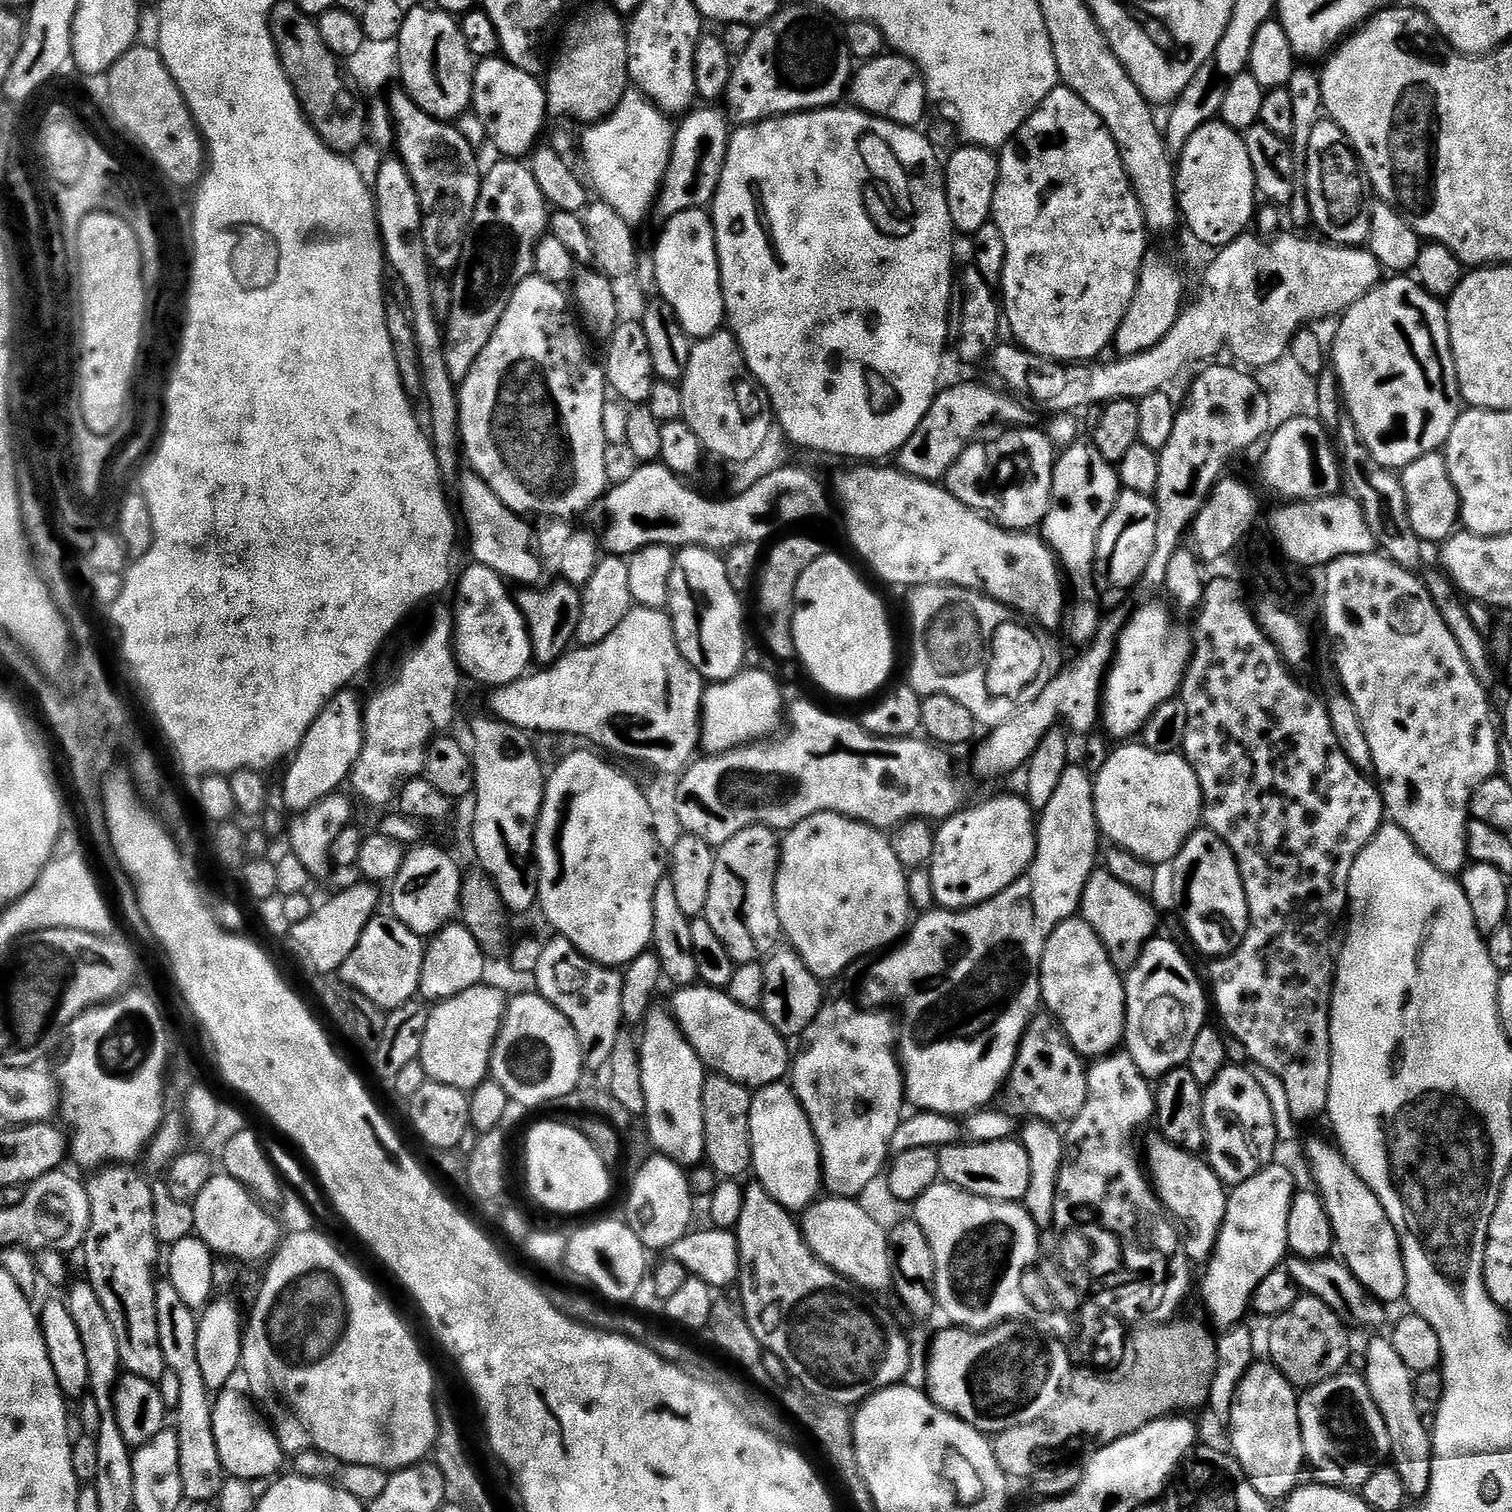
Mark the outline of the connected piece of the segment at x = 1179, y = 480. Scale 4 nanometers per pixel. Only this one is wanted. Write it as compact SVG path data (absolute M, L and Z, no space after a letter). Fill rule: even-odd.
M1213 363L1192 384L1188 392L1188 401L1176 413L1174 430L1170 433L1170 442L1159 449L1160 465L1158 466L1158 486L1156 487L1156 509L1158 510L1158 531L1154 537L1154 554L1150 554L1150 562L1142 574L1138 585L1139 591L1160 592L1166 582L1166 569L1170 567L1170 558L1185 543L1186 533L1191 529L1192 522L1202 510L1202 506L1212 493L1217 480L1225 475L1224 467L1241 454L1250 444L1265 437L1269 431L1268 419L1270 402L1255 375L1241 370L1239 367L1227 368L1224 364Z

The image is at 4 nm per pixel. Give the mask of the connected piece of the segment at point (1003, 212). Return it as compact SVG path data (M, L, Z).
M1057 86L1048 97L1041 102L1040 107L1032 113L1032 117L1016 131L1016 135L1004 145L999 153L1000 177L996 183L996 193L992 203L991 223L1002 230L1002 242L1006 242L1006 258L1004 269L1000 275L998 285L999 295L1002 297L1002 316L1006 321L1006 328L1012 331L1011 339L1021 348L1044 356L1048 360L1061 362L1092 362L1103 354L1116 339L1118 326L1122 326L1122 318L1126 318L1126 310L1136 293L1140 267L1144 256L1150 251L1150 233L1148 225L1144 222L1142 206L1134 194L1134 190L1128 181L1126 170L1122 166L1122 158L1118 154L1118 146L1106 130L1102 118L1078 98L1070 89Z

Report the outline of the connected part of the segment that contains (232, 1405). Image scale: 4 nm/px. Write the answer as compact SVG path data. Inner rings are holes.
M221 1391L215 1397L212 1406L212 1425L214 1442L218 1446L218 1458L231 1479L249 1482L264 1479L267 1481L281 1471L279 1468L286 1459L284 1447L278 1442L271 1424L258 1411L257 1405L243 1391L242 1393L232 1391ZM267 1476L272 1477L267 1478Z

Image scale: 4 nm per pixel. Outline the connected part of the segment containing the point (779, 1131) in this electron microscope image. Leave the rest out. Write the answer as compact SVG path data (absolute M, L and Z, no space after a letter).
M787 1083L766 1085L753 1095L750 1106L750 1142L751 1171L754 1176L756 1172L755 1179L782 1207L803 1210L821 1195L820 1147L804 1107Z

